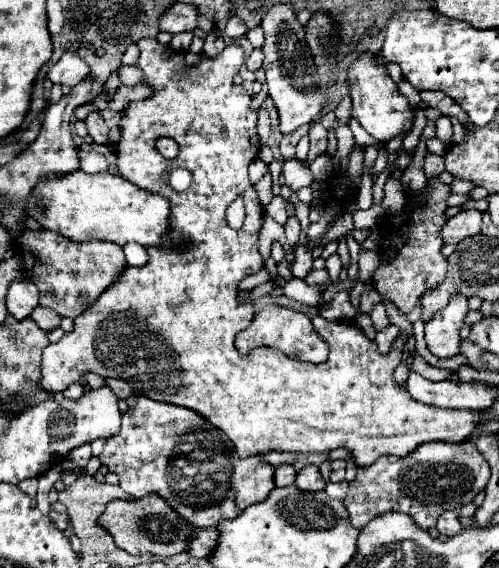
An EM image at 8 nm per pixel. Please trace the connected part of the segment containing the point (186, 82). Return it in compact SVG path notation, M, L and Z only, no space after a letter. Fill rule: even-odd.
M143 38L141 42L137 42L139 50L141 50L141 56L139 56L139 62L137 66L143 70L145 78L147 78L147 84L153 86L155 94L149 98L149 100L141 100L141 102L131 102L125 110L123 110L123 118L121 118L121 142L117 144L117 166L119 166L119 174L123 178L127 178L129 182L145 188L145 190L151 190L155 194L161 194L165 198L169 198L171 202L171 238L177 240L177 238L185 238L189 236L191 242L189 242L189 250L183 248L183 250L173 250L173 248L147 248L149 252L149 262L147 266L143 268L135 268L135 266L127 266L125 268L125 274L121 274L121 278L109 286L109 290L105 290L97 302L81 316L75 318L75 330L67 336L63 336L57 344L49 344L45 350L43 350L43 360L41 360L41 382L37 384L37 390L43 390L43 392L51 392L51 394L57 394L57 392L63 392L69 384L73 382L79 382L83 378L83 374L87 372L95 372L103 378L121 378L121 380L133 380L137 384L131 384L135 388L137 394L143 394L147 398L153 398L153 400L159 400L159 402L169 402L169 404L175 404L175 406L183 406L183 408L189 408L189 410L195 410L197 414L201 414L207 422L211 422L215 428L219 428L223 434L227 434L227 438L233 442L233 446L237 448L239 452L239 458L249 458L249 456L255 456L255 454L265 454L265 452L271 452L271 450L279 450L279 452L305 452L305 454L311 454L311 452L331 452L335 448L345 448L351 458L355 460L355 464L359 468L365 468L365 466L371 466L377 458L381 456L405 456L405 454L411 454L417 446L425 444L425 442L435 442L435 440L443 440L443 442L465 442L471 438L471 432L475 432L477 424L481 422L479 418L479 412L477 410L447 410L447 408L437 408L437 406L427 406L427 404L421 404L417 400L411 398L411 394L405 390L405 386L397 386L395 378L393 378L393 372L395 368L399 366L399 362L403 360L403 338L397 338L389 350L389 354L379 354L377 350L377 344L373 340L369 340L359 326L351 324L351 322L329 322L321 316L315 316L312 324L317 332L323 336L323 340L329 344L329 358L327 362L323 364L309 364L309 362L301 362L301 360L291 360L287 358L285 354L273 350L273 348L257 348L253 352L249 352L247 356L241 356L233 344L235 336L245 330L251 320L253 320L253 302L239 302L239 290L237 290L237 284L239 280L243 280L245 276L249 274L255 274L261 270L263 266L263 258L257 250L259 246L259 228L261 228L261 220L263 220L263 206L259 204L257 200L257 192L255 188L249 184L249 178L247 178L247 168L249 164L257 158L259 154L259 136L257 136L257 112L251 112L249 110L249 104L251 104L251 96L243 90L243 86L237 86L233 82L233 76L239 72L241 64L243 64L243 48L237 46L237 44L229 44L217 58L207 58L203 54L175 54L173 58L167 58L165 50L167 46L159 44L157 40L147 40ZM157 138L173 138L177 144L179 144L179 156L173 158L173 160L165 160L157 150L155 150L155 142ZM175 168L187 168L191 172L191 186L183 192L175 192L169 184L169 172L175 170ZM237 196L243 196L245 198L245 210L247 210L247 216L245 216L245 222L239 230L231 230L227 220L225 220L225 210L227 206L237 198Z

